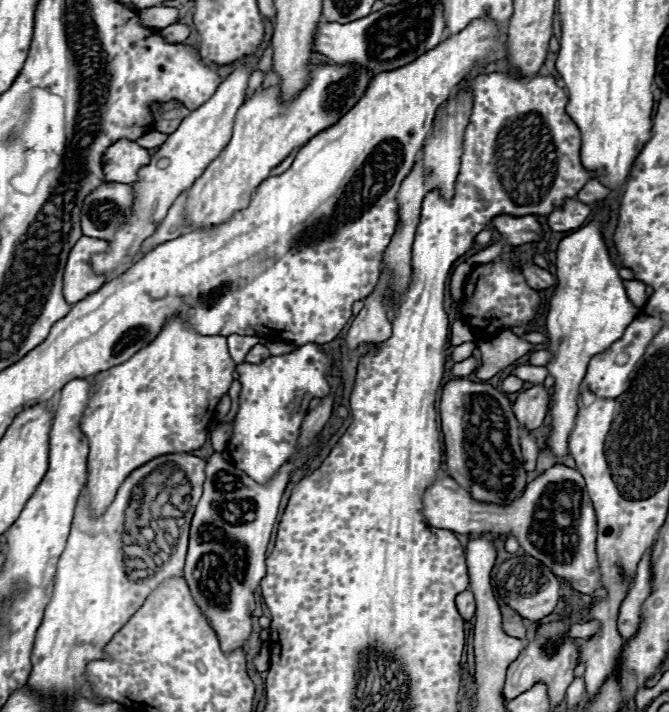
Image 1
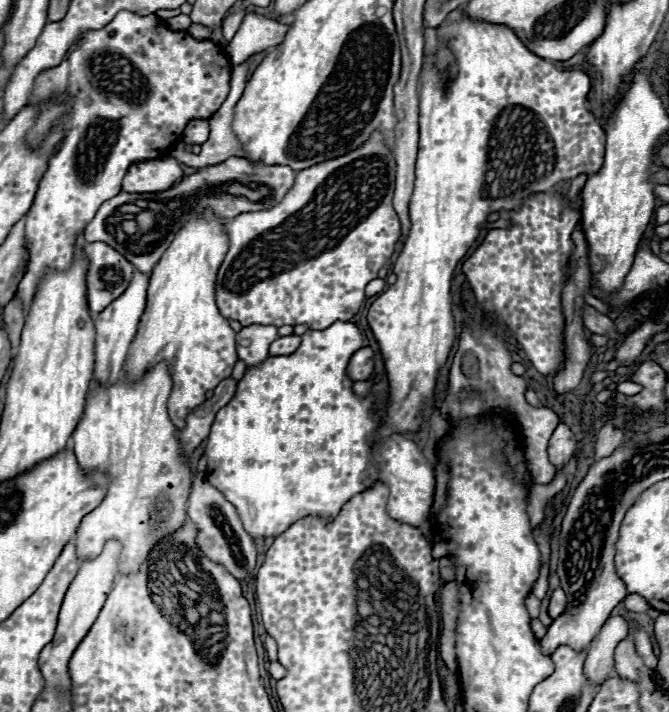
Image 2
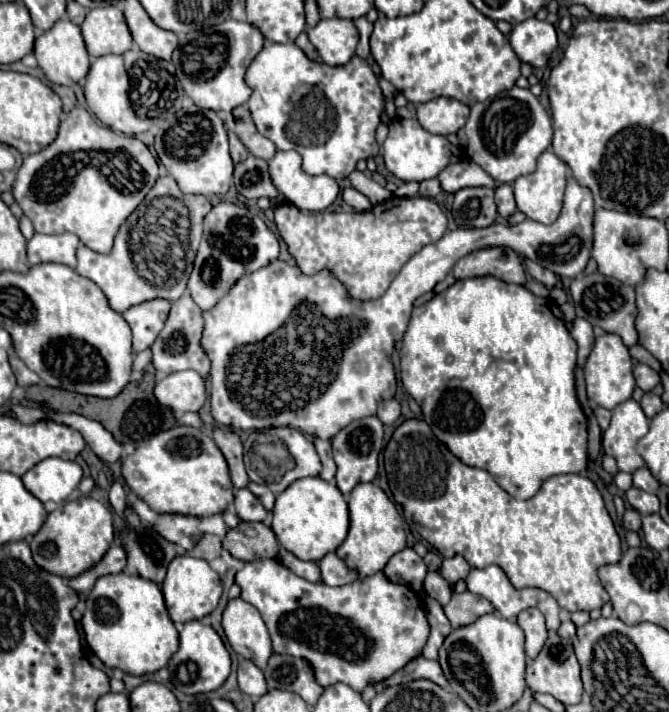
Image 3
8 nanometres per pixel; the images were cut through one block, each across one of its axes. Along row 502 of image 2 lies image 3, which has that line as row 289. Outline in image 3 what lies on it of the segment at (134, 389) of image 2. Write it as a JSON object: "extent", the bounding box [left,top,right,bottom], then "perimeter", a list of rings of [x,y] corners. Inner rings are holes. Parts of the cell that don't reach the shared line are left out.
{"extent":[76,176,212,312],"perimeter":[[[160,176],[152,190],[146,194],[142,204],[126,218],[126,222],[120,226],[114,246],[108,254],[96,254],[94,250],[80,246],[76,252],[78,266],[76,272],[80,276],[90,278],[108,298],[108,304],[116,312],[124,312],[130,306],[142,304],[146,300],[164,298],[164,300],[176,300],[186,292],[186,282],[192,272],[192,264],[196,258],[196,250],[202,238],[202,220],[212,208],[210,200],[206,196],[188,196],[182,194],[176,180],[172,176]]]}

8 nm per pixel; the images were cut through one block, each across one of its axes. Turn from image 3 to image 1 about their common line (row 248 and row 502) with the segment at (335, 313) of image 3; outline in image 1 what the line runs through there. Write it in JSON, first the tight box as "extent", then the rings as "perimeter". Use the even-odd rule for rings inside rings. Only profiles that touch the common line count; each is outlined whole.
{"extent":[422,464,602,598],"perimeter":[[[562,464],[548,468],[544,474],[534,478],[526,486],[522,498],[514,500],[510,506],[476,502],[450,476],[438,476],[434,484],[426,488],[422,496],[422,506],[424,518],[434,528],[452,530],[458,534],[514,534],[526,554],[540,560],[556,576],[570,582],[574,590],[590,598],[596,598],[596,590],[600,590],[602,586],[596,556],[596,516],[586,492],[584,478],[574,468]]]}

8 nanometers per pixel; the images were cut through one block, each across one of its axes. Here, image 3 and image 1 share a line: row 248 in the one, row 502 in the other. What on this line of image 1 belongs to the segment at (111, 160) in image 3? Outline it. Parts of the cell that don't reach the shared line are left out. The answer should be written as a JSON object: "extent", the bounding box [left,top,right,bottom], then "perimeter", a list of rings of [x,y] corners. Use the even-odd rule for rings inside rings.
{"extent":[80,316,234,516],"perimeter":[[[172,316],[156,340],[136,352],[124,364],[98,372],[90,386],[90,404],[80,420],[80,430],[88,438],[88,494],[92,514],[100,516],[112,504],[116,490],[130,472],[162,454],[180,454],[198,450],[206,442],[206,426],[216,410],[218,400],[228,392],[234,380],[234,368],[226,346],[226,336],[202,336],[186,326],[180,316]]]}

